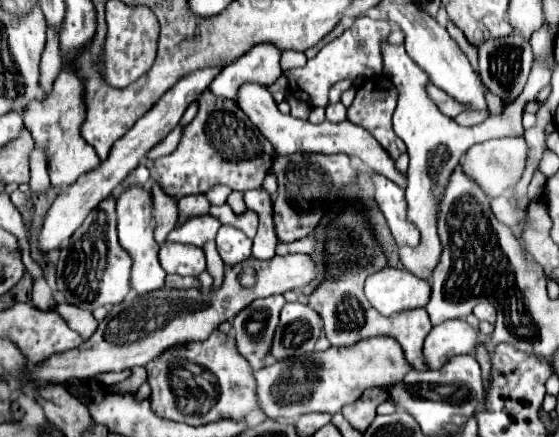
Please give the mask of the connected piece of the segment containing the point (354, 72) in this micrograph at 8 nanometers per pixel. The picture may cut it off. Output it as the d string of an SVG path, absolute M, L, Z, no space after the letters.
M369 16L355 18L353 26L345 30L339 38L323 46L315 58L307 60L303 68L287 70L285 76L289 80L289 92L293 98L309 104L309 106L327 106L329 104L329 90L339 80L355 80L357 76L375 76L381 74L381 50L379 40L389 36L391 28L385 20L373 20Z

